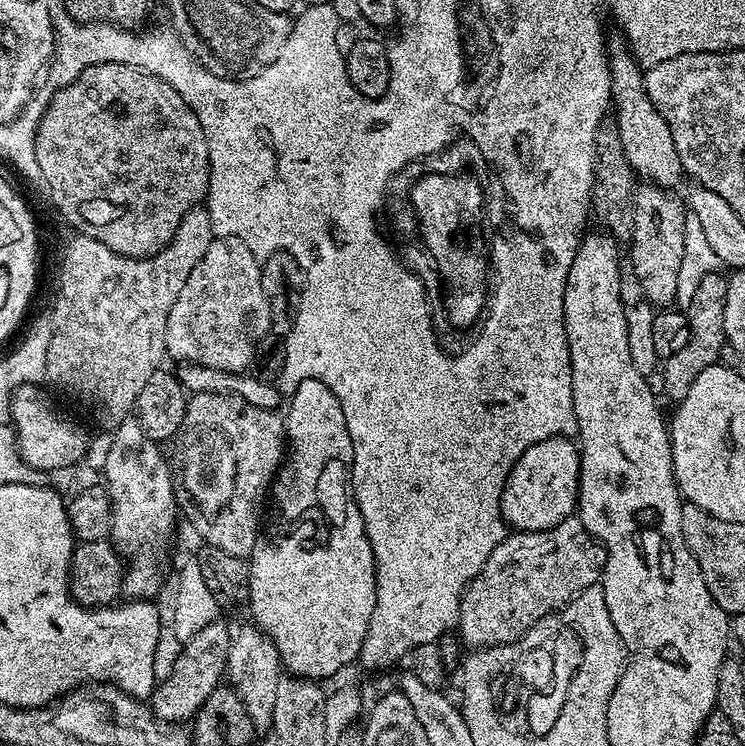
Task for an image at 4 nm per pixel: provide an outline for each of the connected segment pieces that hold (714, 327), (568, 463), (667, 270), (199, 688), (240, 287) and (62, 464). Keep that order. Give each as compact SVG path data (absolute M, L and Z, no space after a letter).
M717 270L706 274L706 278L702 278L702 282L698 282L698 287L694 289L694 298L690 298L690 306L686 309L688 325L690 326L690 338L686 342L686 346L682 346L682 350L678 350L678 354L669 356L663 361L664 392L672 399L672 402L678 402L682 398L686 398L687 392L690 391L690 386L694 386L694 378L698 378L698 374L702 374L702 370L706 370L706 366L717 363L721 359L720 350L725 349L724 315L726 314L728 276L725 273L722 274L722 272Z
M567 435L551 436L526 450L510 470L506 486L500 495L500 515L505 525L518 532L541 532L558 526L578 508L580 495L580 450L575 439Z
M651 182L637 183L632 202L632 272L644 291L643 299L653 306L668 306L676 299L678 290L678 270L682 266L682 246L686 234L685 205L675 200L673 193L666 188L659 188Z
M217 618L210 621L206 626L202 626L202 630L198 630L198 634L187 637L181 643L184 645L181 646L168 677L165 680L163 677L157 683L150 697L152 713L158 720L177 726L191 721L202 702L206 702L206 698L210 698L210 694L214 694L214 690L221 687L226 676L227 652L230 650L229 625L222 620Z
M222 236L213 239L210 250L206 250L206 254L202 254L202 262L198 262L198 266L194 266L194 270L190 270L190 278L186 278L178 298L174 298L174 306L170 306L170 318L166 318L166 353L171 359L173 356L176 362L197 364L198 366L206 366L223 372L244 374L251 369L248 367L251 366L252 359L256 356L256 347L259 346L260 339L272 332L272 319L270 318L270 302L266 302L266 294L262 290L261 261L259 259L256 260L255 254L248 248L251 248L249 241L239 240L237 236Z
M34 384L16 389L10 401L10 420L25 462L37 472L47 474L55 468L68 468L78 463L88 452L88 436L83 426L74 417L67 416L42 389Z

